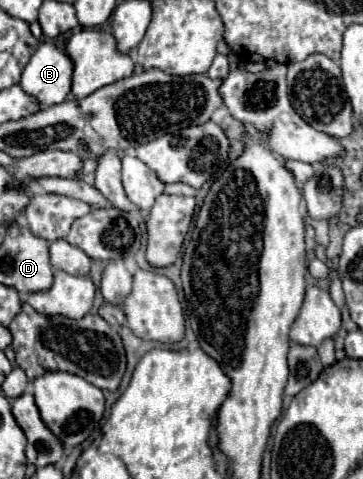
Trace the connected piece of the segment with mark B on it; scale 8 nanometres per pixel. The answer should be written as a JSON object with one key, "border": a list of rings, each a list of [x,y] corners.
{"border":[[[43,40],[21,76],[21,88],[39,98],[43,106],[61,104],[71,92],[73,62],[63,44]]]}

